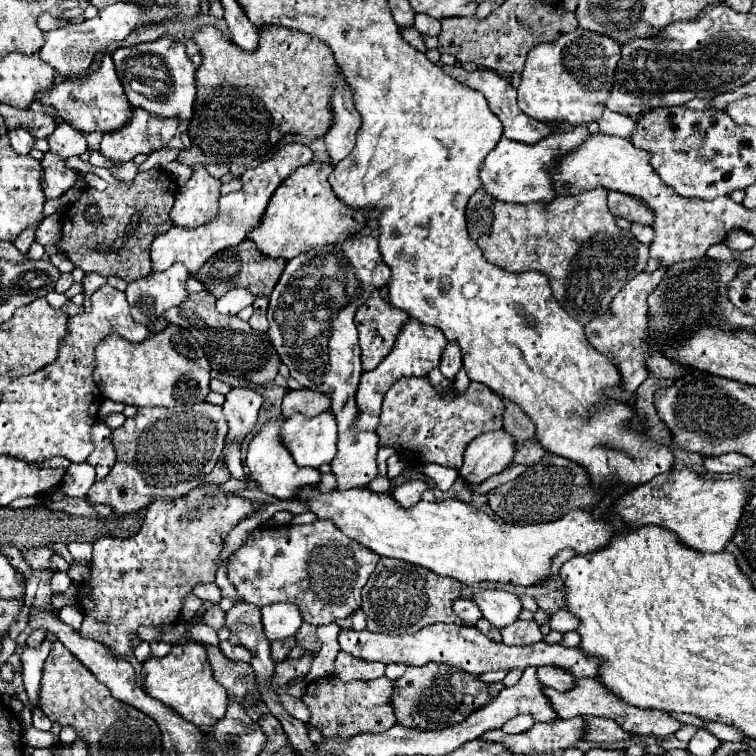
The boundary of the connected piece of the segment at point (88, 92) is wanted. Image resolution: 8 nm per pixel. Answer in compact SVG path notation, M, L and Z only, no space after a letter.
M104 54L102 64L98 70L92 74L86 74L82 78L68 78L62 82L54 82L40 98L38 102L54 106L64 122L72 124L80 132L102 132L106 134L108 130L120 130L124 128L130 118L132 118L132 106L124 94L124 88L118 80L114 62L110 54Z

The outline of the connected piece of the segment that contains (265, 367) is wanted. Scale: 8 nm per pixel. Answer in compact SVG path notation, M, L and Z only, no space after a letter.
M204 292L190 294L188 300L176 308L170 308L164 318L172 324L178 324L194 334L194 338L200 342L210 366L218 370L220 374L232 374L232 376L244 376L250 380L250 384L266 384L276 378L278 374L278 354L272 348L268 334L256 332L250 328L248 322L240 320L238 316L224 316L214 306L214 296Z

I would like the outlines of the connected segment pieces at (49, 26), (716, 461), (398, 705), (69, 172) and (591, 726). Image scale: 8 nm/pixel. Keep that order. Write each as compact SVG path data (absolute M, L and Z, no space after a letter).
M42 12L37 18L37 25L42 31L48 31L66 26L67 20L65 18L62 20L53 19L50 18L50 15L47 12Z
M724 454L724 456L716 456L716 458L706 458L704 460L704 468L708 472L714 472L714 474L732 474L732 472L738 472L746 466L752 466L754 462L746 456L740 456L740 454Z
M444 664L408 668L398 680L394 680L392 692L396 724L414 730L442 730L444 726L460 724L474 710L486 706L488 700L488 684L474 674L462 674L462 670L452 670L452 666Z
M46 152L42 166L44 166L44 194L48 198L58 198L60 194L64 194L80 174L80 170L66 166L66 160L52 152Z
M586 716L584 720L588 730L586 730L586 738L590 742L618 742L618 740L630 740L632 734L626 732L622 726L618 726L614 720L610 718L594 718L594 716Z

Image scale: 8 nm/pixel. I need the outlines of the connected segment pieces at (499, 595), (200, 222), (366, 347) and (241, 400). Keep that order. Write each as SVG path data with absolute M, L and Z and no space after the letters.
M484 590L474 594L472 600L478 604L484 618L496 628L504 628L516 622L522 610L520 598L506 590Z
M202 164L194 166L192 178L178 188L170 220L180 228L196 228L208 224L218 210L220 180L212 178Z
M372 292L356 312L356 328L360 332L362 368L374 370L392 350L408 314L384 302L380 292Z
M232 388L222 404L224 416L228 420L226 442L242 442L248 432L252 432L258 410L262 406L262 396L250 388Z

